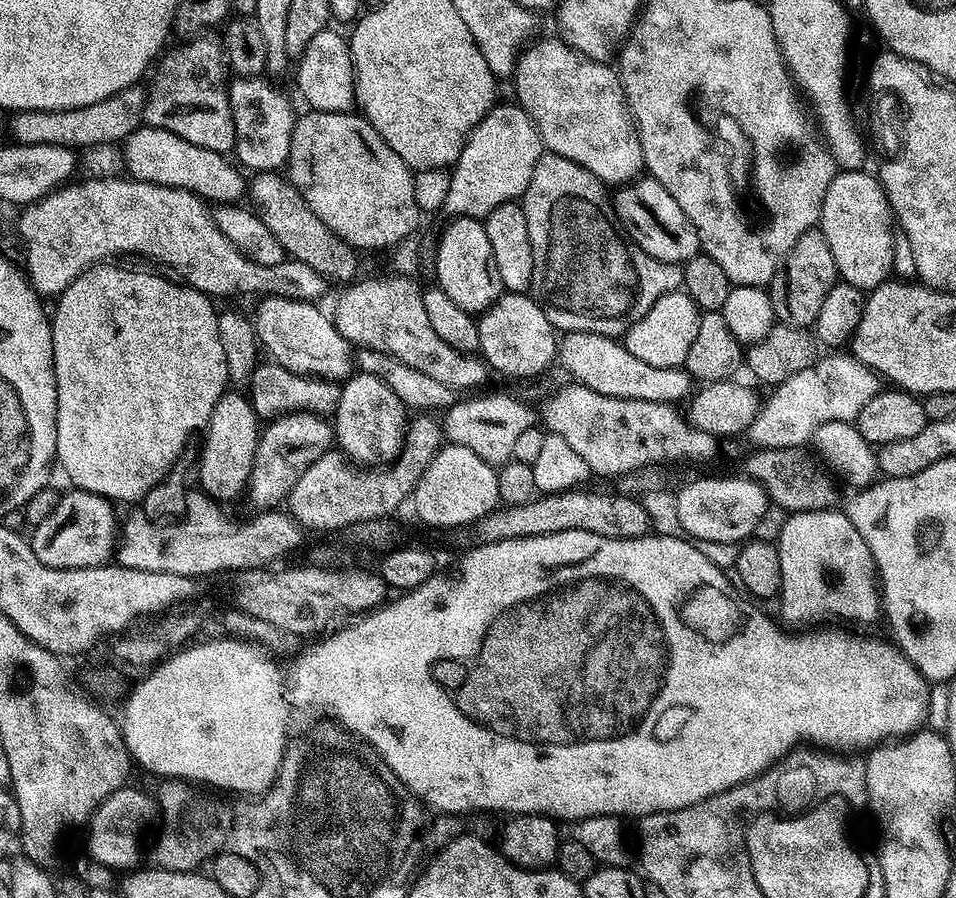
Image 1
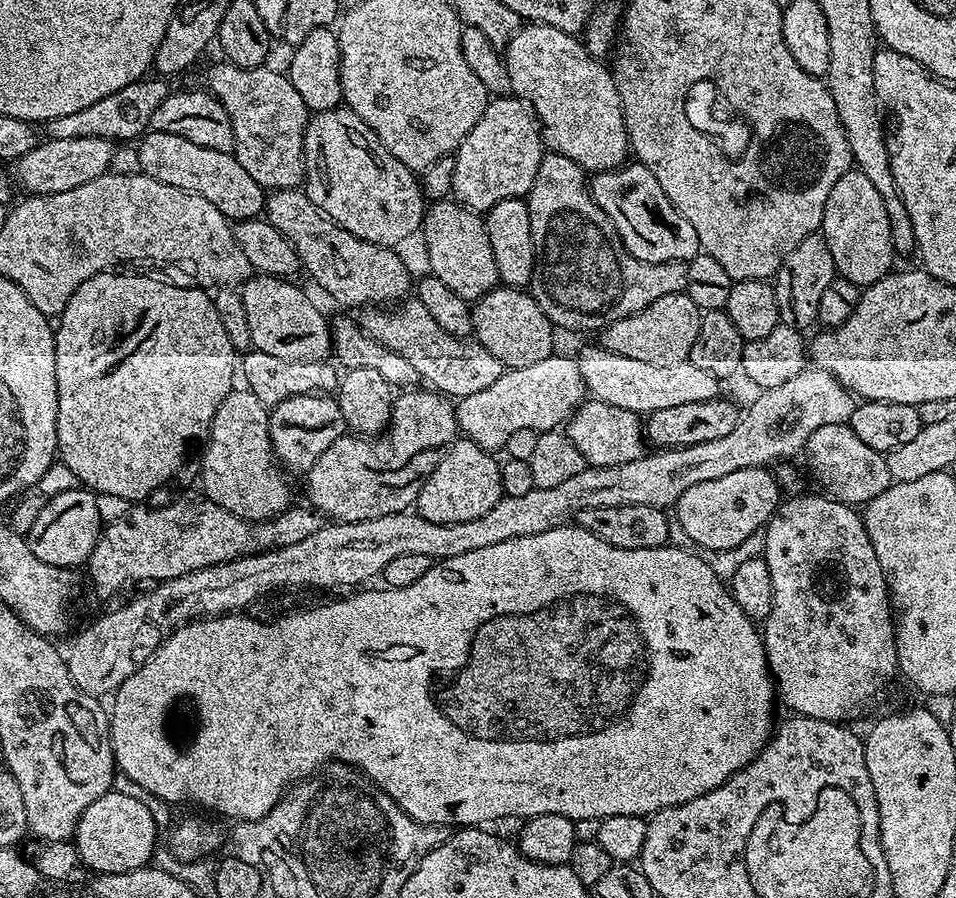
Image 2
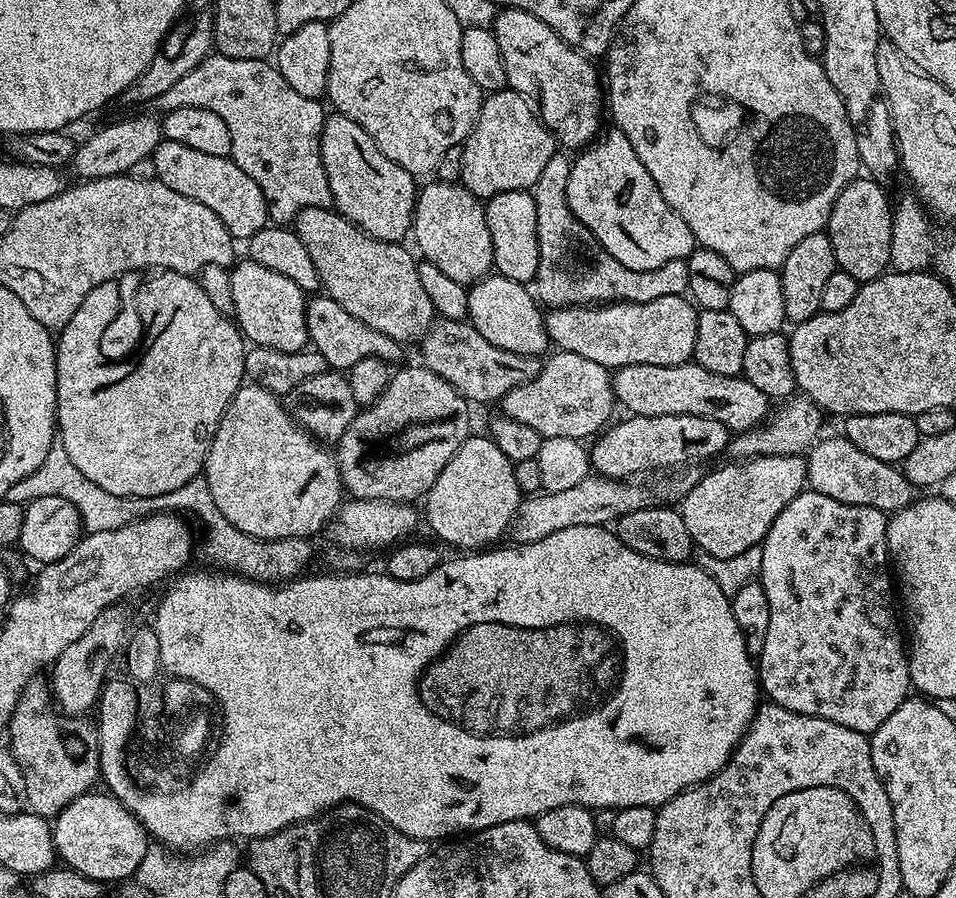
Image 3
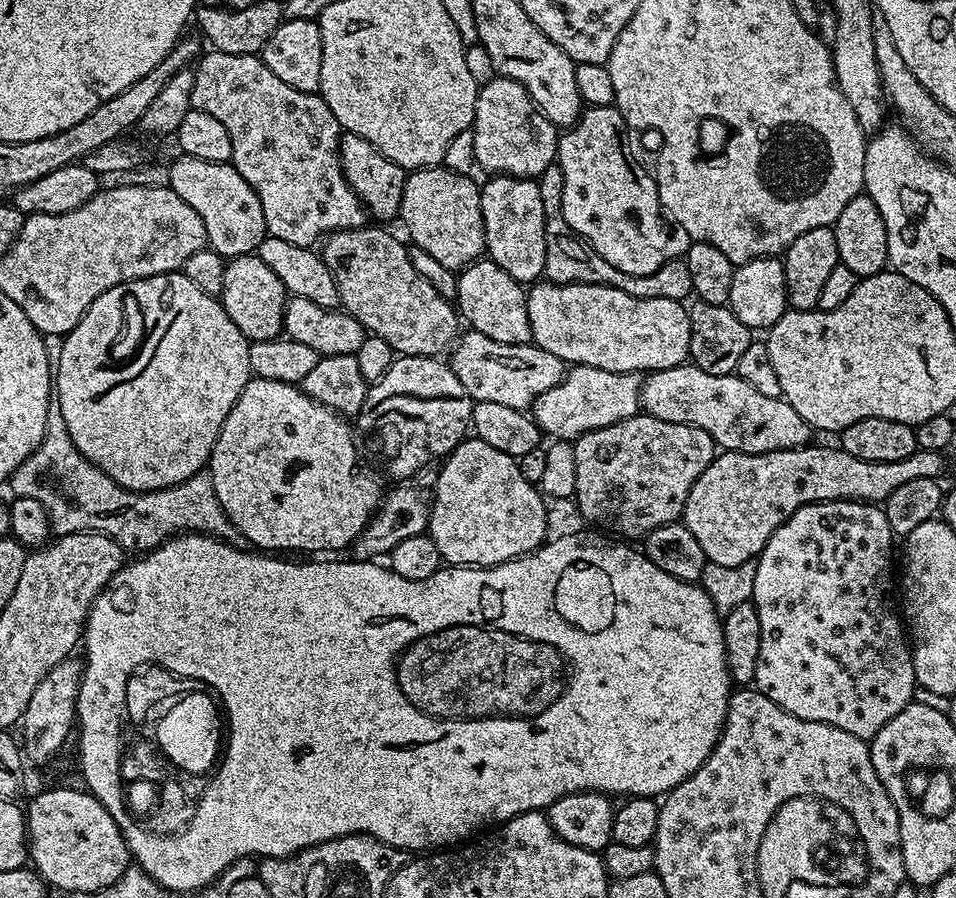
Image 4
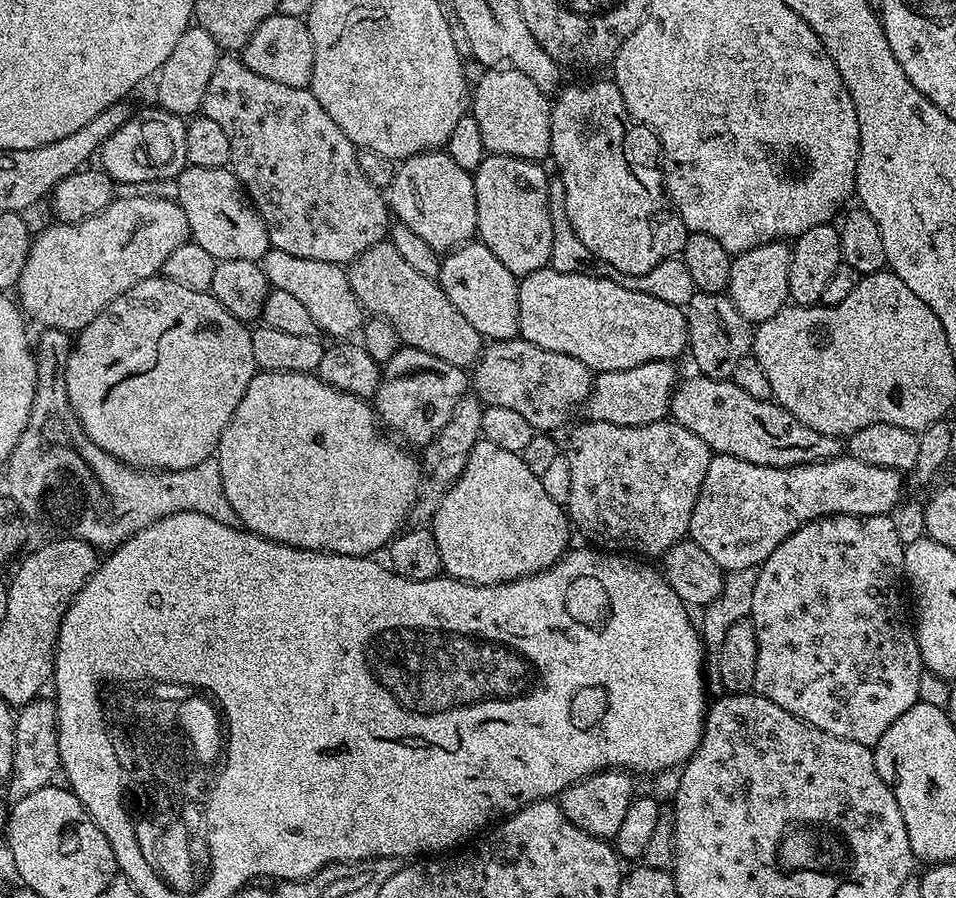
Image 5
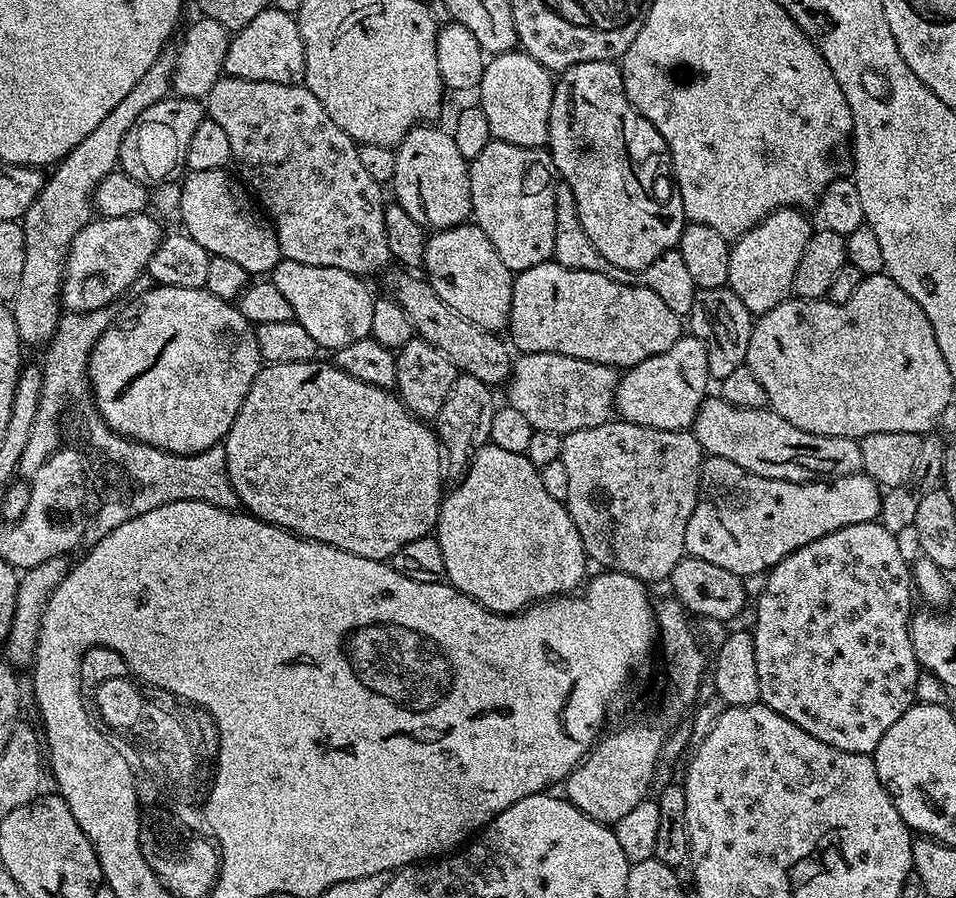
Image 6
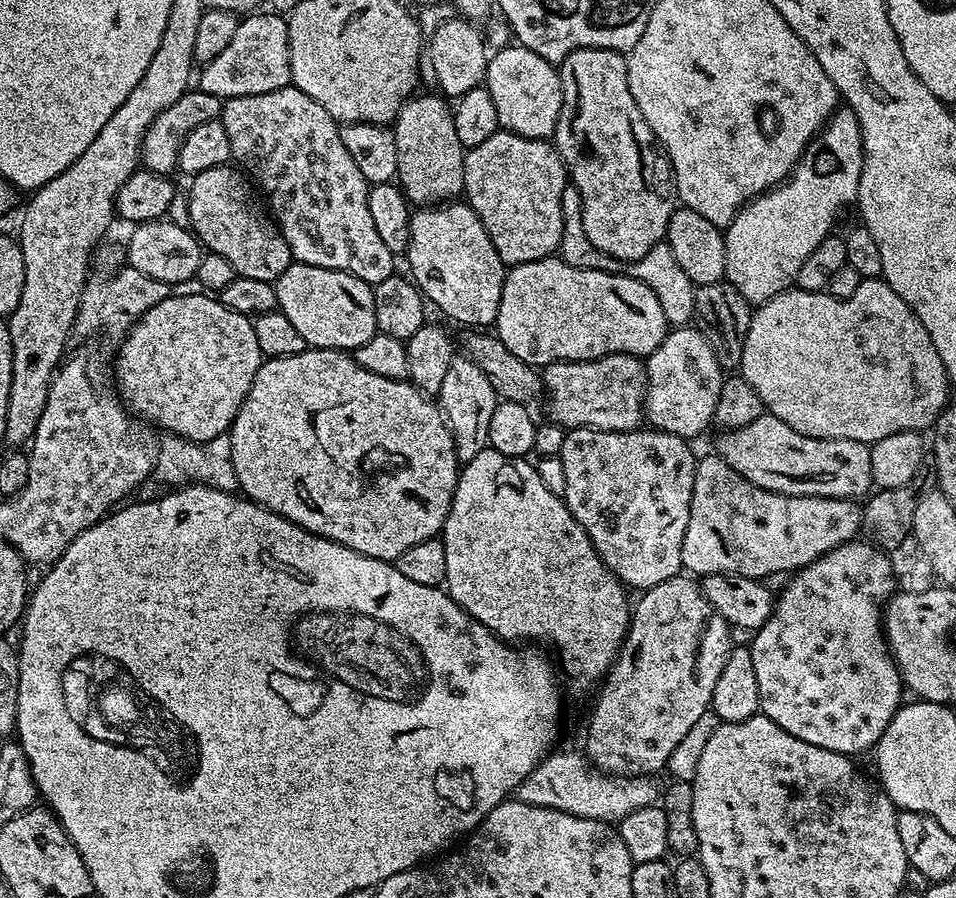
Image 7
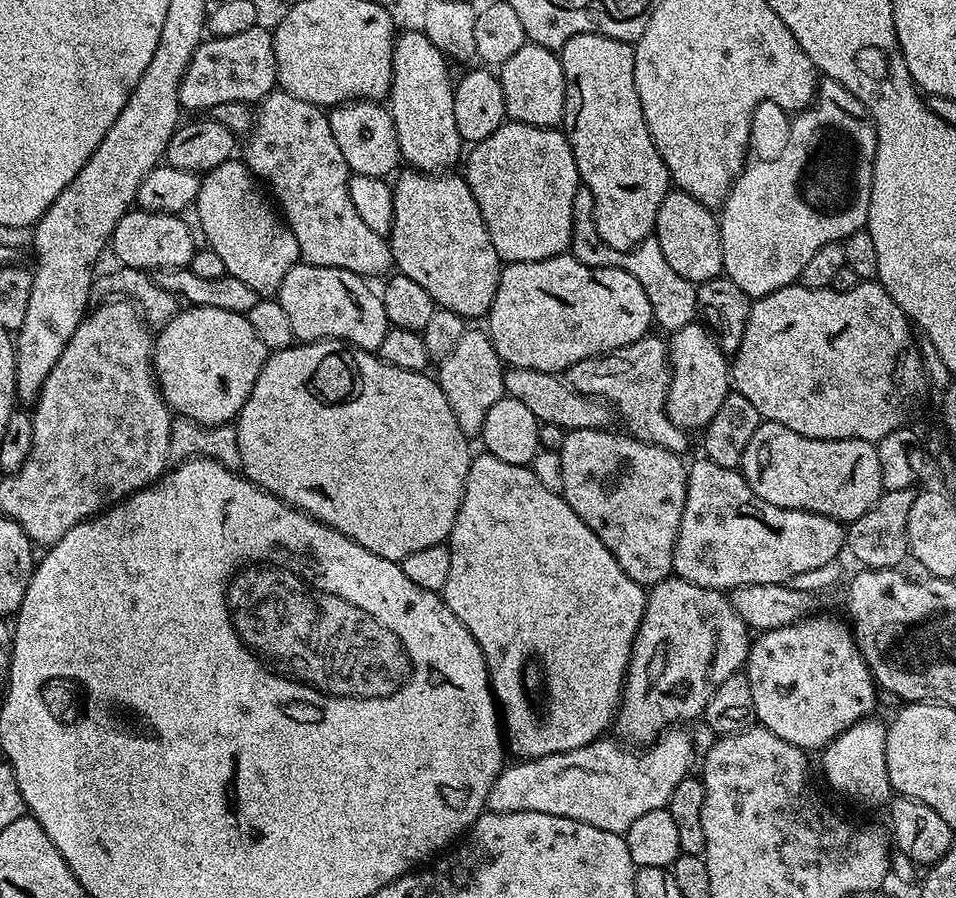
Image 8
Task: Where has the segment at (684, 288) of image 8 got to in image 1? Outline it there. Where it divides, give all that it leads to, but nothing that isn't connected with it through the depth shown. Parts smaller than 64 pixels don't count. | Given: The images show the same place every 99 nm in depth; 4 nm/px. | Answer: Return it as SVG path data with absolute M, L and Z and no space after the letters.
M545 151L534 166L536 180L544 180L548 188L548 200L552 200L552 256L548 256L548 292L540 292L544 300L542 310L546 318L564 332L593 332L613 338L623 337L624 333L638 322L668 292L677 291L684 283L684 269L679 264L662 262L646 250L642 250L628 237L620 220L616 217L613 197L600 179L582 166L570 162L570 158L556 160L558 154Z

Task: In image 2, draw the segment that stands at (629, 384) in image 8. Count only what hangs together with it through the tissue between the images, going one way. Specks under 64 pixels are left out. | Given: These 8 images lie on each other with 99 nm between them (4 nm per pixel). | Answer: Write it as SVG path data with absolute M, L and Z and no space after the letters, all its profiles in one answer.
M408 298L387 310L368 310L364 314L362 323L370 338L382 342L382 346L390 346L394 354L402 354L402 358L408 359L414 365L414 370L418 370L425 385L449 398L478 394L478 390L486 390L486 386L498 382L498 378L506 370L504 364L498 362L498 358L494 358L494 354L490 354L486 346L476 343L475 339L446 334L446 330L442 330L442 326L438 326L438 322L430 318L426 306L422 306L418 299Z

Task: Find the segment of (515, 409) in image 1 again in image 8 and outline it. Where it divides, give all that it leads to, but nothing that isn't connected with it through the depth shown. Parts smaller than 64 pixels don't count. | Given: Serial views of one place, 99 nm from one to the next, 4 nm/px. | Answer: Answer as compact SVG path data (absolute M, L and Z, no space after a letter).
M693 322L682 326L682 330L671 333L666 340L670 379L666 414L674 426L685 430L703 430L718 414L718 406L728 397L730 391L730 360L718 346L715 336L703 323Z

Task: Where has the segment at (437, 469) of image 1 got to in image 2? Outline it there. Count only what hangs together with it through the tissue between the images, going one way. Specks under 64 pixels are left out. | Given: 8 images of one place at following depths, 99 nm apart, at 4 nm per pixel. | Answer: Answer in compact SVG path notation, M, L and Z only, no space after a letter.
M467 438L457 439L448 453L438 462L434 474L426 478L414 505L415 511L430 522L449 524L450 522L470 522L472 518L482 518L490 506L494 506L504 495L500 464L497 457L478 447Z

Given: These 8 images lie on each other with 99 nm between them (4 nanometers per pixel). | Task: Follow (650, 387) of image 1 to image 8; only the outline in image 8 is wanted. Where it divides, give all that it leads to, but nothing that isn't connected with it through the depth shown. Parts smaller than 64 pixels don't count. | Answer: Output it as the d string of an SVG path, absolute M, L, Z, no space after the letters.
M769 420L763 421L758 430L754 430L754 438L750 438L750 446L746 446L738 471L744 475L750 490L754 490L762 502L770 502L770 506L806 510L841 522L851 522L871 512L874 502L878 502L880 493L885 491L882 466L878 466L878 454L873 441L815 440L794 434L794 430L786 430L786 426Z

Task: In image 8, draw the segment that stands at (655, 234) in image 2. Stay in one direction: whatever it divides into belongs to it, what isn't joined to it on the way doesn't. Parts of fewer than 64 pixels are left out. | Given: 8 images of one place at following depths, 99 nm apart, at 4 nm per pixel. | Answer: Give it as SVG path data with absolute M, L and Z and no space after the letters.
M597 32L578 34L559 49L566 82L563 131L566 133L583 187L594 194L594 218L602 239L614 250L630 252L656 230L658 206L670 190L668 167L658 154L642 114L642 102L634 86L634 48L627 40L615 40Z

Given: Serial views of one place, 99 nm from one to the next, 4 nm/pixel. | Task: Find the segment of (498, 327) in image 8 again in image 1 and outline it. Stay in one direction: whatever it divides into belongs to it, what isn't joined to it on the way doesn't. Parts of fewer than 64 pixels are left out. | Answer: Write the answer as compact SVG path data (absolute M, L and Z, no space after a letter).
M683 290L668 292L630 330L624 333L622 342L634 358L639 358L642 362L647 362L649 366L659 368L678 368L686 362L686 350L690 350L690 345L694 343L695 336L698 335L698 322L700 321L700 307L692 301L688 293Z

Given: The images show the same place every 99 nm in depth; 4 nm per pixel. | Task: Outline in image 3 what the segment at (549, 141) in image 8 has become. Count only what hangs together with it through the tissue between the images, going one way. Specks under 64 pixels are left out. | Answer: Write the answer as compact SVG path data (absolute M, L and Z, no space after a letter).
M510 190L493 196L485 203L484 213L490 242L494 242L495 271L519 284L531 285L538 274L538 210L531 191Z

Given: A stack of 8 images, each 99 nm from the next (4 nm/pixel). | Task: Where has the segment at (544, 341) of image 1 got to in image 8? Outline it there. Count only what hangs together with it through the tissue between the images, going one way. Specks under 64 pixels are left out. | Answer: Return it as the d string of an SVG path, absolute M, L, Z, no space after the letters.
M404 171L395 177L392 184L394 222L390 247L395 271L418 282L418 286L422 286L422 290L430 294L430 298L437 306L454 310L454 314L465 318L487 317L490 306L494 302L494 294L498 290L502 261L494 250L494 242L490 242L490 234L478 210L478 202L474 202L474 194L470 190L467 179L463 175L452 176L456 174Z

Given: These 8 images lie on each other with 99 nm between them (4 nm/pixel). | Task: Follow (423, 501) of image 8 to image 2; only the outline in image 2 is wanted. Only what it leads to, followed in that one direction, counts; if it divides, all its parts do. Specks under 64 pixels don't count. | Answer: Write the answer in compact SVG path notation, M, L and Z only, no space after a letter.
M233 390L222 398L222 406L214 414L212 429L203 445L204 465L200 468L203 495L243 520L275 520L293 503L289 477L272 452L268 414L269 409L252 392Z

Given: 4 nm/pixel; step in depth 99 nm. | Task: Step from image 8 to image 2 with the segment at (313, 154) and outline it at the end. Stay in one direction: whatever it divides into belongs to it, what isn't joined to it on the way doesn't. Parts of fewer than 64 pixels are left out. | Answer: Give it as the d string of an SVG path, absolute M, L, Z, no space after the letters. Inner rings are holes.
M219 63L209 70L206 88L230 118L236 160L265 190L300 188L304 182L304 131L310 115L306 102L283 71L275 72L269 66L240 68ZM141 78L130 86L122 86L122 90L114 90L106 98L94 102L94 106L86 106L74 114L62 114L62 118L45 120L42 124L43 135L49 140L62 138L106 138L113 142L132 140L145 135L149 131L154 110L165 100L170 91L169 81L164 78L148 80Z

